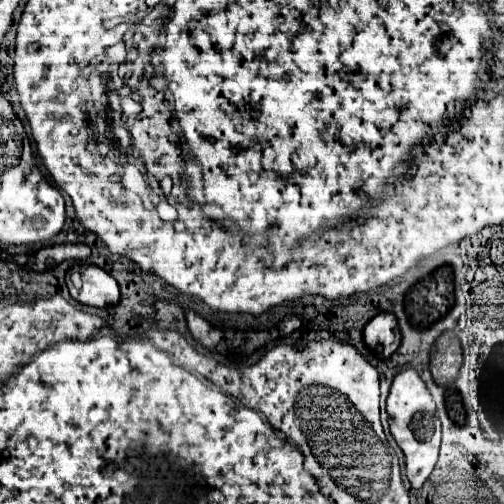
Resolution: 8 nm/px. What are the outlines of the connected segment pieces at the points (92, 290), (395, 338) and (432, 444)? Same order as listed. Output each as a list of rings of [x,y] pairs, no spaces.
[[[74,266],[68,270],[68,290],[74,300],[94,308],[116,306],[120,302],[118,282],[98,266]]]
[[[380,312],[376,318],[372,318],[364,328],[364,344],[374,350],[376,344],[382,344],[382,358],[390,358],[398,346],[400,346],[400,328],[396,322],[396,316],[390,312]]]
[[[408,368],[396,374],[386,410],[390,416],[390,432],[396,440],[396,444],[402,448],[406,456],[406,476],[412,484],[412,488],[422,488],[422,484],[428,480],[428,476],[434,470],[434,464],[438,460],[438,448],[440,448],[440,420],[436,416],[434,400],[422,382],[422,378],[416,374],[416,370]]]

